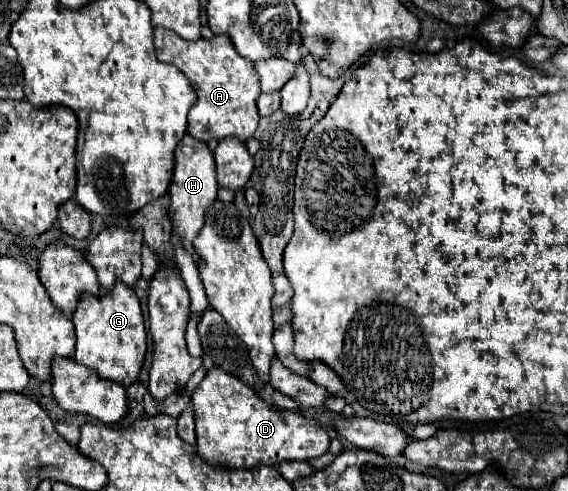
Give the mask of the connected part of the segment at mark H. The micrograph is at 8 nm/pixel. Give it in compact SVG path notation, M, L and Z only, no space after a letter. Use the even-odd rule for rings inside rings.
M185 134L183 140L179 142L179 146L175 148L175 170L173 170L173 180L169 184L169 196L171 196L169 216L171 216L173 228L183 238L183 246L187 248L187 252L195 258L191 242L199 234L199 230L201 230L201 226L205 222L205 210L217 198L217 180L215 180L213 152L209 150L209 146L205 142L195 140L189 134ZM185 148L191 148L191 154L187 154Z

